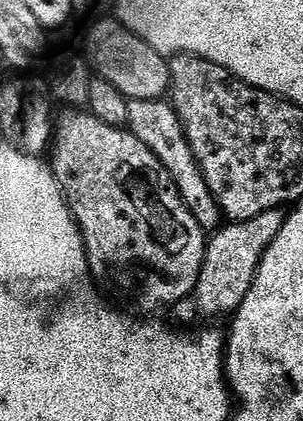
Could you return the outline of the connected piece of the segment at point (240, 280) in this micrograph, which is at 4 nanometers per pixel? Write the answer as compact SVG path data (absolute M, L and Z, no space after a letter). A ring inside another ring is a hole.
M279 209L262 211L254 219L234 221L215 230L207 238L200 282L196 285L194 299L185 299L175 306L180 321L196 321L199 317L224 317L235 314L246 299L256 278L258 267L278 231L282 231L285 214ZM228 313L228 314L227 314Z

